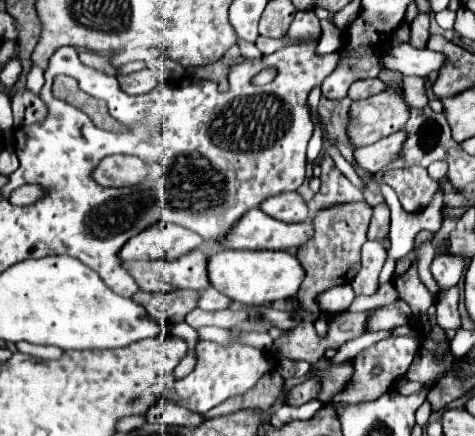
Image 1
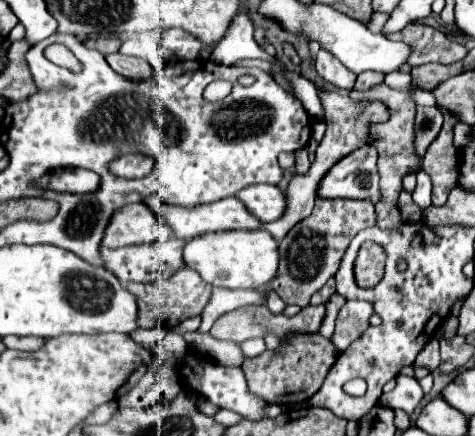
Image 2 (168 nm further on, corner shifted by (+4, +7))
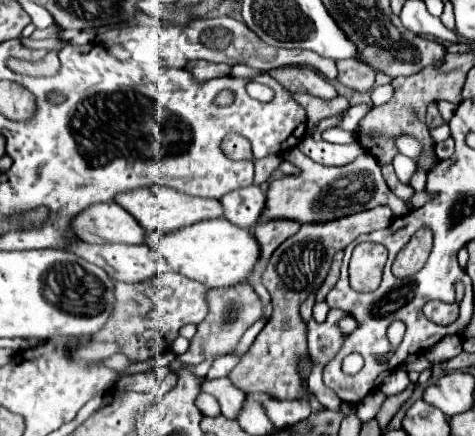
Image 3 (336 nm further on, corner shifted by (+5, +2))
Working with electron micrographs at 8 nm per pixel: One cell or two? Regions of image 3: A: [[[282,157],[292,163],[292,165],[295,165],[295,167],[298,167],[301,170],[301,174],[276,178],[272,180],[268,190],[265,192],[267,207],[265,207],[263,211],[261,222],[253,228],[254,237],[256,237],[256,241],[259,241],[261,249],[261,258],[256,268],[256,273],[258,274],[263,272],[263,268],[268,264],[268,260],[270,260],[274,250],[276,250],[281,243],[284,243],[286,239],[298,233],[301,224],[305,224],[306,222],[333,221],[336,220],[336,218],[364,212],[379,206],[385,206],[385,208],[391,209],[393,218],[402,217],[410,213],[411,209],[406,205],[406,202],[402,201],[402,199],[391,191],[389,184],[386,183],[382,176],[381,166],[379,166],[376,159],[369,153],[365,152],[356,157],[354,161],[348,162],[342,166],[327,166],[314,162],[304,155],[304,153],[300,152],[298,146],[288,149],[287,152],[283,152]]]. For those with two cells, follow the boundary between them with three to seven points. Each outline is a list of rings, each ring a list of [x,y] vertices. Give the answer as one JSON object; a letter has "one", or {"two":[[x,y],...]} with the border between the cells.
{"A":{"two":[[261,221],[269,218],[292,218],[300,224]]}}

